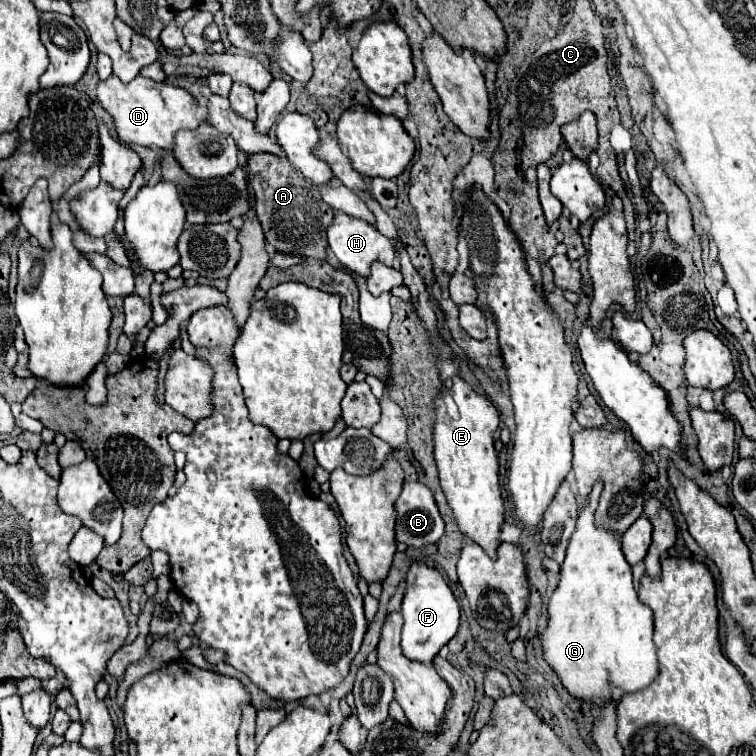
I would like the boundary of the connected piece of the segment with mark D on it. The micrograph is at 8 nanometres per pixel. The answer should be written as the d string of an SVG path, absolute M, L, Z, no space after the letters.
M110 76L98 84L98 100L114 118L118 136L126 144L138 144L146 148L172 150L178 130L194 130L208 118L206 108L200 106L184 88L168 82L154 82L144 76L136 76L128 84L116 76Z

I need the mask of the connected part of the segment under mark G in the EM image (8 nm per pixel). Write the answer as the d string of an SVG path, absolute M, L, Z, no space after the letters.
M602 480L592 484L590 494L582 502L576 518L576 532L570 538L566 560L560 570L560 584L554 590L548 604L548 628L542 636L544 656L554 672L560 676L566 690L586 702L606 704L610 698L620 698L616 694L636 692L646 688L658 676L656 648L652 642L652 610L644 608L632 584L632 568L622 554L622 544L616 532L598 526L594 512L598 508L598 498L602 492Z

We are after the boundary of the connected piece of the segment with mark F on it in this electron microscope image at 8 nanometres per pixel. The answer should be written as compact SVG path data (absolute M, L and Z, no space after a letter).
M416 562L410 566L406 576L406 594L402 600L402 648L410 660L432 664L434 656L446 646L458 630L460 622L460 606L444 582L442 574L436 568L428 568L424 562Z

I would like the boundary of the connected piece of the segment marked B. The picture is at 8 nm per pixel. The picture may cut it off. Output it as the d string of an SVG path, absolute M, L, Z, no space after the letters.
M406 482L396 500L396 540L408 548L438 544L444 536L444 520L428 486Z

